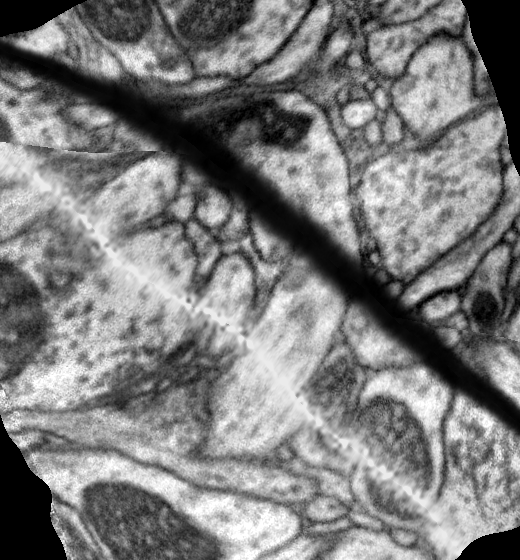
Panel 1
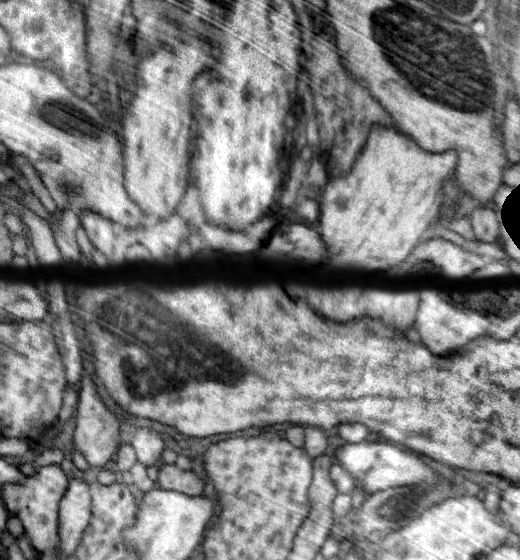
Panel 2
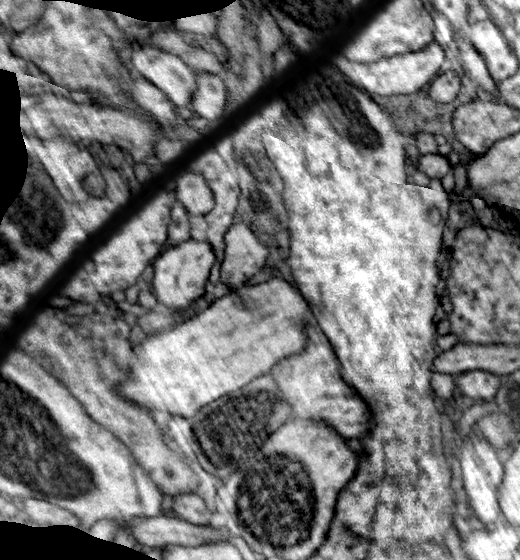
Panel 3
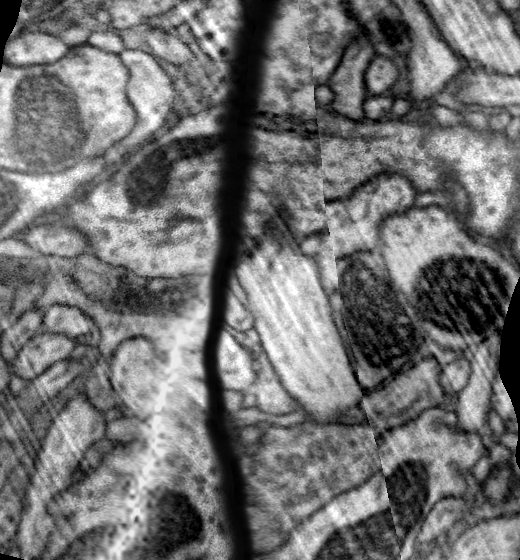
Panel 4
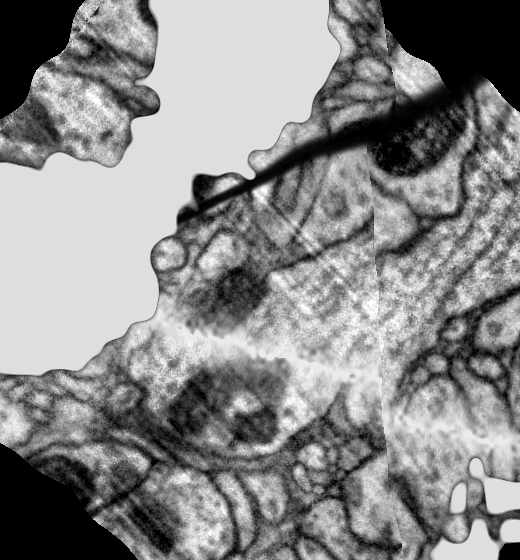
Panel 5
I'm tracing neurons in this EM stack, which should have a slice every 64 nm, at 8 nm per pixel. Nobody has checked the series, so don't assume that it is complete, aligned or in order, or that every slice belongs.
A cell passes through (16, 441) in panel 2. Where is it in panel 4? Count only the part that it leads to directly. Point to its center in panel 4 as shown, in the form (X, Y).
(106, 41)

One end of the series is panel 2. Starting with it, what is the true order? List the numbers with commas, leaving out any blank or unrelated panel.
2, 5, 1, 3, 4

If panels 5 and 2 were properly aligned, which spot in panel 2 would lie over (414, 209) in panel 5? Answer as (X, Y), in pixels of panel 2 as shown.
(416, 324)

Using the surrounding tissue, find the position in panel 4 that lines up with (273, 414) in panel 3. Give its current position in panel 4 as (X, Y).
(370, 279)

